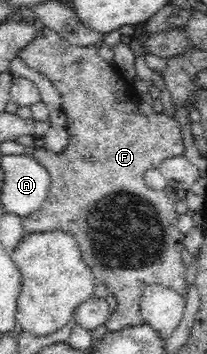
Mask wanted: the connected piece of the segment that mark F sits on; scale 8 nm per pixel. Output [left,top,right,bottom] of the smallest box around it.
[17,26,188,333]

